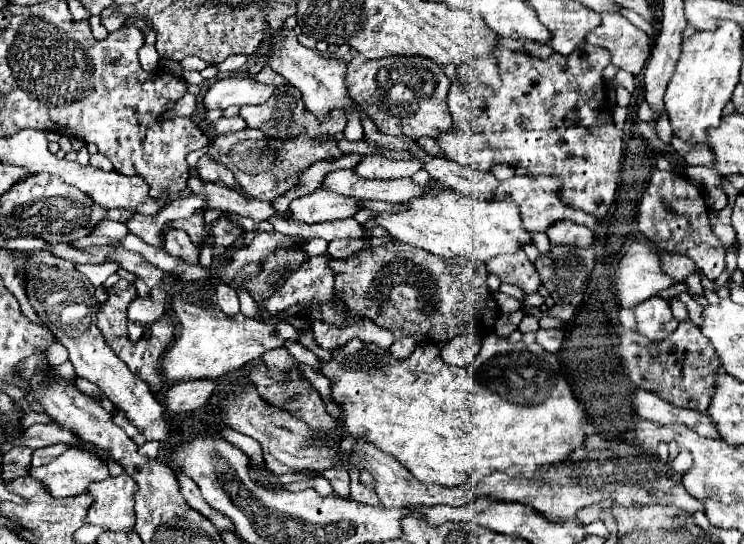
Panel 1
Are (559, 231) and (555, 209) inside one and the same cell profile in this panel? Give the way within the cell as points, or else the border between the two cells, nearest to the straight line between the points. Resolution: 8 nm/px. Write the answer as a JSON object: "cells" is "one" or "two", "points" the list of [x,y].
{"cells":"two","points":[[546,233],[547,227],[551,223],[559,222],[560,220],[577,222],[594,232]]}

